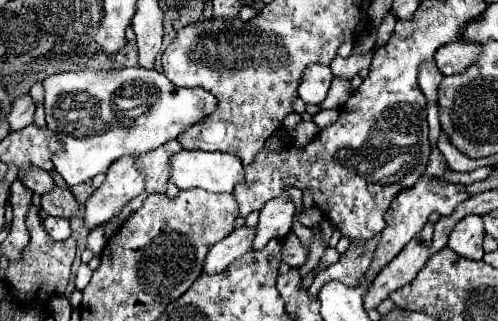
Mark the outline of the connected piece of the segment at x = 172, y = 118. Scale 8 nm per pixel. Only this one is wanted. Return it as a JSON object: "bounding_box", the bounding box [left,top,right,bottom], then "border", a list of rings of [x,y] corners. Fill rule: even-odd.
{"bounding_box":[43,68,217,184],"border":[[[123,68],[115,72],[63,72],[53,74],[51,78],[43,80],[45,86],[45,114],[47,114],[47,128],[61,140],[63,150],[53,156],[55,170],[61,178],[69,184],[81,184],[95,178],[125,154],[143,154],[149,150],[159,148],[161,144],[175,140],[185,128],[193,126],[195,122],[209,116],[215,106],[217,98],[203,88],[181,88],[155,70],[143,68]]]}

